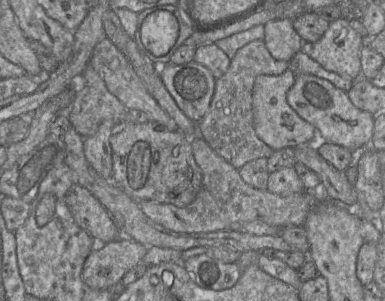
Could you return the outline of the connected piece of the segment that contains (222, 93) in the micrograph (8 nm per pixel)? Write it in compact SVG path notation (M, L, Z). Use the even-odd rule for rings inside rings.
M255 40L236 52L226 73L216 80L209 109L197 123L198 136L237 170L250 161L269 158L274 153L255 133L252 91L257 76L278 76L288 69L289 62L275 60L266 48L264 40Z

